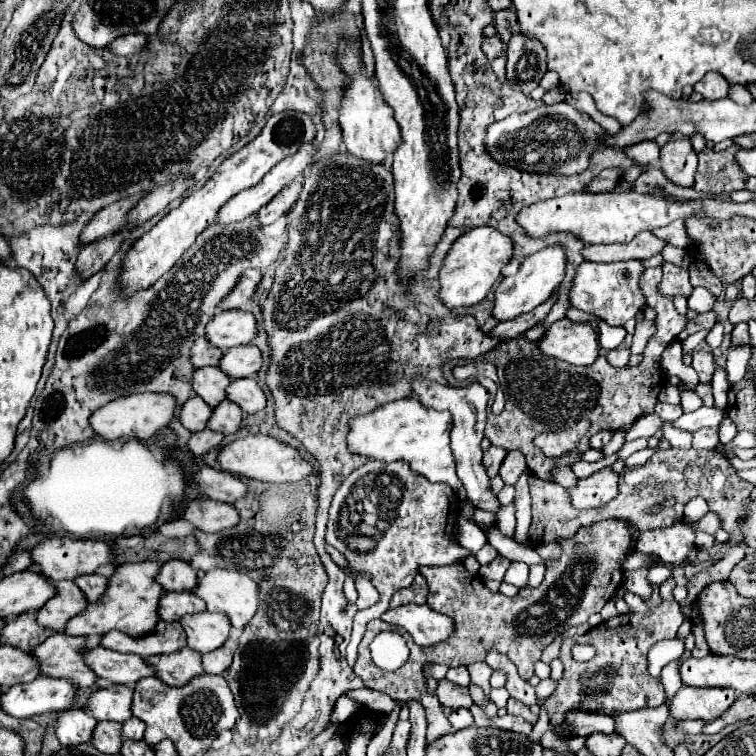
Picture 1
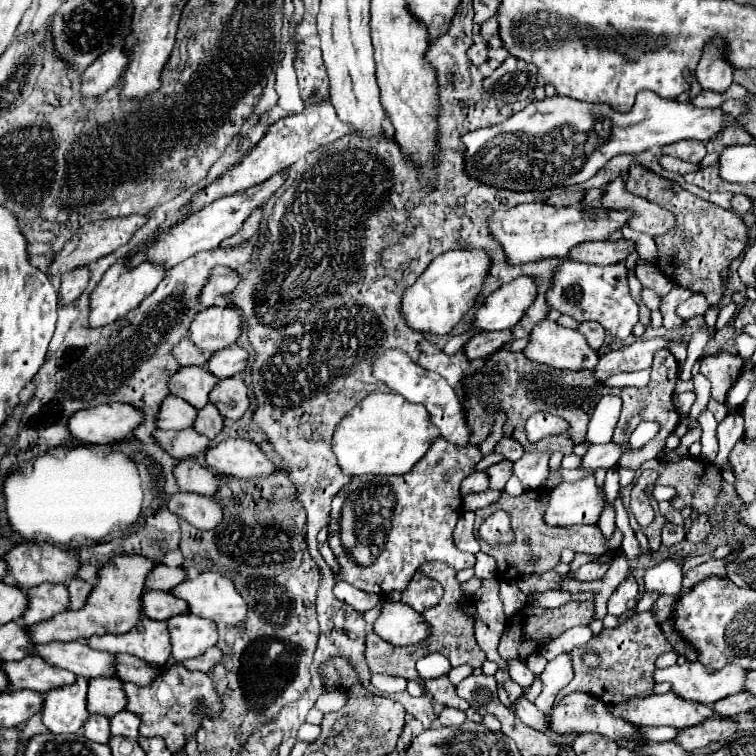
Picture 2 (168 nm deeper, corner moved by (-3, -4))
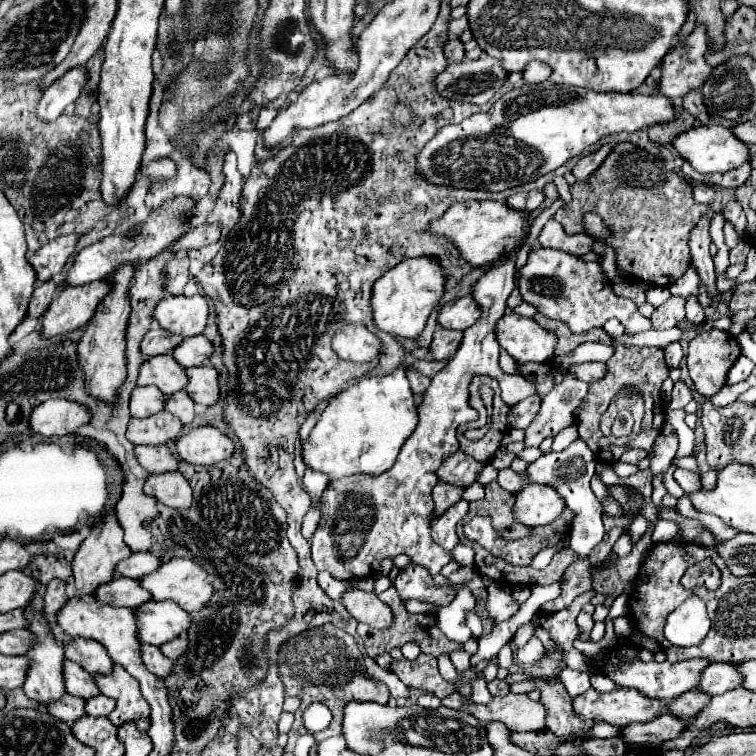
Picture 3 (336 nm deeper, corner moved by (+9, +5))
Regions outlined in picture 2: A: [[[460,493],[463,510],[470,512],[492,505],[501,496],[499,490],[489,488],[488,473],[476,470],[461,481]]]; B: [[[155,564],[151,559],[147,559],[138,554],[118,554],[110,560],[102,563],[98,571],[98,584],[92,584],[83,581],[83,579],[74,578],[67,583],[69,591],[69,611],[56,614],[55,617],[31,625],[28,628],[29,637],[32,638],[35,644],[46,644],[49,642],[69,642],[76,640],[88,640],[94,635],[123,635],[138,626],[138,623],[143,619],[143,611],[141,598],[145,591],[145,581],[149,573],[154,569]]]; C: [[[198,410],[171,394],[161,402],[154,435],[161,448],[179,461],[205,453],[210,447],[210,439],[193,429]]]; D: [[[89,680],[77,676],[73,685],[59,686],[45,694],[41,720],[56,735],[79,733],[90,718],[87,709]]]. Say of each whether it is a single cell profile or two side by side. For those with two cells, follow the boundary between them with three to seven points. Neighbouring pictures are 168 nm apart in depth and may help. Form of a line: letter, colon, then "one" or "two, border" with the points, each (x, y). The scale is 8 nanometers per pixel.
A: two, border (489, 488), (480, 492), (468, 493), (462, 497)
B: two, border (93, 586), (84, 604), (79, 609), (69, 610)
C: two, border (192, 428), (180, 430), (160, 428), (157, 430)
D: one

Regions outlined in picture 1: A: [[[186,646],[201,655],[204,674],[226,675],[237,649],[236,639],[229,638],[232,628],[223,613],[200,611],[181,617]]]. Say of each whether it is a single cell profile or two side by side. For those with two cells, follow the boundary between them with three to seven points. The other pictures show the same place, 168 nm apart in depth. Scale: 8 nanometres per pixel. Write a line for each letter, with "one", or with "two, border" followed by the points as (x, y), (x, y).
A: two, border (228, 638), (219, 647), (209, 652), (204, 652), (201, 655)

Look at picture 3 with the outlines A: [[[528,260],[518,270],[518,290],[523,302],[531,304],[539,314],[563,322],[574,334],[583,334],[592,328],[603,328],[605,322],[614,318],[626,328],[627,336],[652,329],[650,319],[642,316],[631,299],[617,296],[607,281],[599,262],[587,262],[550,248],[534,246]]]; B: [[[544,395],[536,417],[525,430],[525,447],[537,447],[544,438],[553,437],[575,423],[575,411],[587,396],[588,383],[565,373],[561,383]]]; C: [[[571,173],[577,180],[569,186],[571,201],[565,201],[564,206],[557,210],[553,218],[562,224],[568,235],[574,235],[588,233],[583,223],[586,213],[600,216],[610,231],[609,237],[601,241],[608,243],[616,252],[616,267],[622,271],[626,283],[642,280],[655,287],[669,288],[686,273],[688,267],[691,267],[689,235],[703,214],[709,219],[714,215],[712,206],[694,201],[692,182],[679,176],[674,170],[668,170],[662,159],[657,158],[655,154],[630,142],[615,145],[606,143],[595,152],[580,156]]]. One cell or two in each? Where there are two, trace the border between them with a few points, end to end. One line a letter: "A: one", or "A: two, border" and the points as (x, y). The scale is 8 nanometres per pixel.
A: one
B: one
C: two, border (613, 145), (599, 165), (584, 180), (577, 180)

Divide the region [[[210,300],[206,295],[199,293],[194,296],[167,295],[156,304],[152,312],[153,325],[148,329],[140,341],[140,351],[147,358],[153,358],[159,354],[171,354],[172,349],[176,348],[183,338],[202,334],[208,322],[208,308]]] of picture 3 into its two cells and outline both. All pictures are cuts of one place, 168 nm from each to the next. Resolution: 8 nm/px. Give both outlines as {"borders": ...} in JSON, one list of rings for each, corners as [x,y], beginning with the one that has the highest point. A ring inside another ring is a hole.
{"borders":[[[[199,293],[194,296],[167,295],[156,304],[152,321],[165,331],[183,338],[202,334],[208,322],[210,300]]],[[[153,323],[140,341],[140,351],[147,358],[153,358],[159,354],[171,354],[172,349],[176,348],[183,337],[172,332],[165,331],[158,323]]]]}

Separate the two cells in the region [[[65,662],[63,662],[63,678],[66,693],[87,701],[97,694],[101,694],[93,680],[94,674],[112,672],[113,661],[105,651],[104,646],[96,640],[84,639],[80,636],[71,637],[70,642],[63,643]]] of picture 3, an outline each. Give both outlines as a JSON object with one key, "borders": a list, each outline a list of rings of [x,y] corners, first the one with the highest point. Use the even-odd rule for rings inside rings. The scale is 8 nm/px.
{"borders":[[[[80,636],[71,637],[70,642],[63,643],[65,659],[84,668],[91,675],[112,672],[113,661],[105,651],[104,646],[96,643],[96,640],[84,639]]],[[[65,659],[65,662],[63,662],[63,678],[66,693],[72,696],[87,701],[97,694],[101,694],[100,689],[94,683],[93,675],[71,660]]]]}

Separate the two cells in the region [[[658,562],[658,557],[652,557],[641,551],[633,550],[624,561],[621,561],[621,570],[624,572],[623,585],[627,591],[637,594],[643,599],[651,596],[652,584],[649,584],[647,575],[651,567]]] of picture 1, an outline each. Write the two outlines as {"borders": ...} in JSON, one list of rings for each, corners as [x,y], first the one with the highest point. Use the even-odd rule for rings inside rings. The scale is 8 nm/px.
{"borders":[[[[633,550],[633,552],[627,555],[624,561],[621,561],[621,570],[622,572],[626,572],[633,569],[638,569],[638,567],[642,567],[642,565],[645,565],[650,561],[654,561],[655,563],[657,563],[658,557],[653,557],[652,559],[652,557],[647,555],[646,553]]],[[[650,561],[642,567],[638,567],[638,569],[624,572],[623,585],[627,588],[627,591],[631,591],[643,599],[649,598],[652,592],[652,584],[649,584],[647,575],[654,564],[654,561]]]]}

